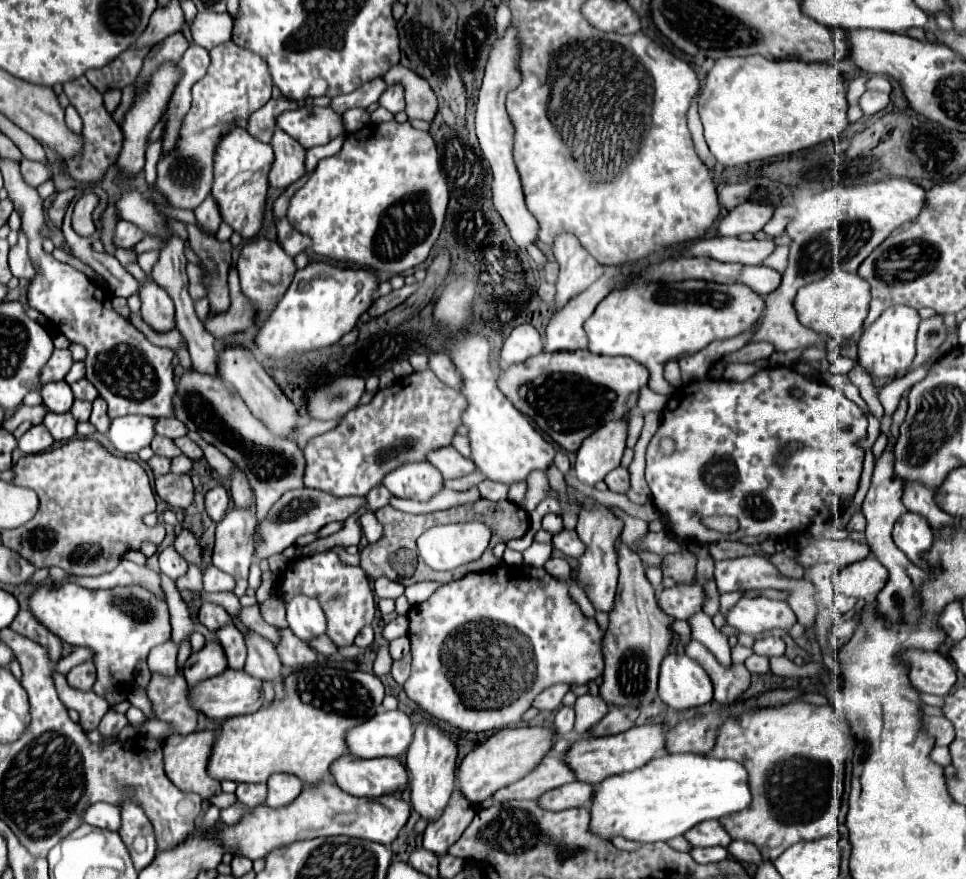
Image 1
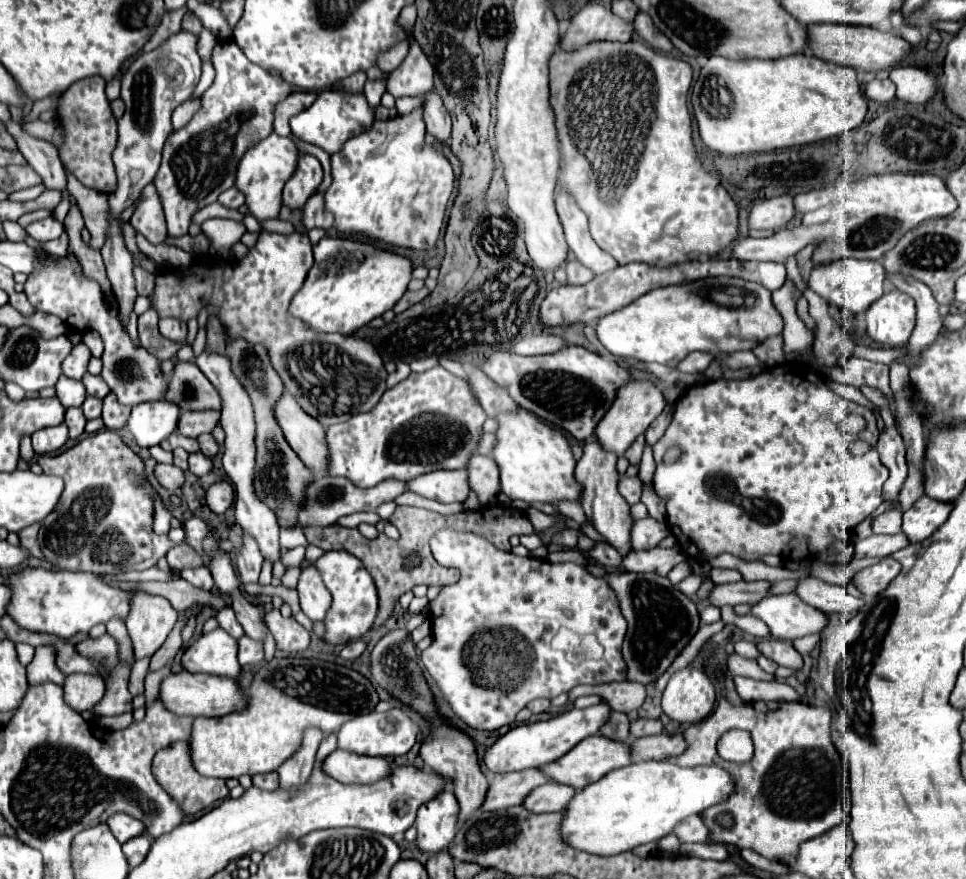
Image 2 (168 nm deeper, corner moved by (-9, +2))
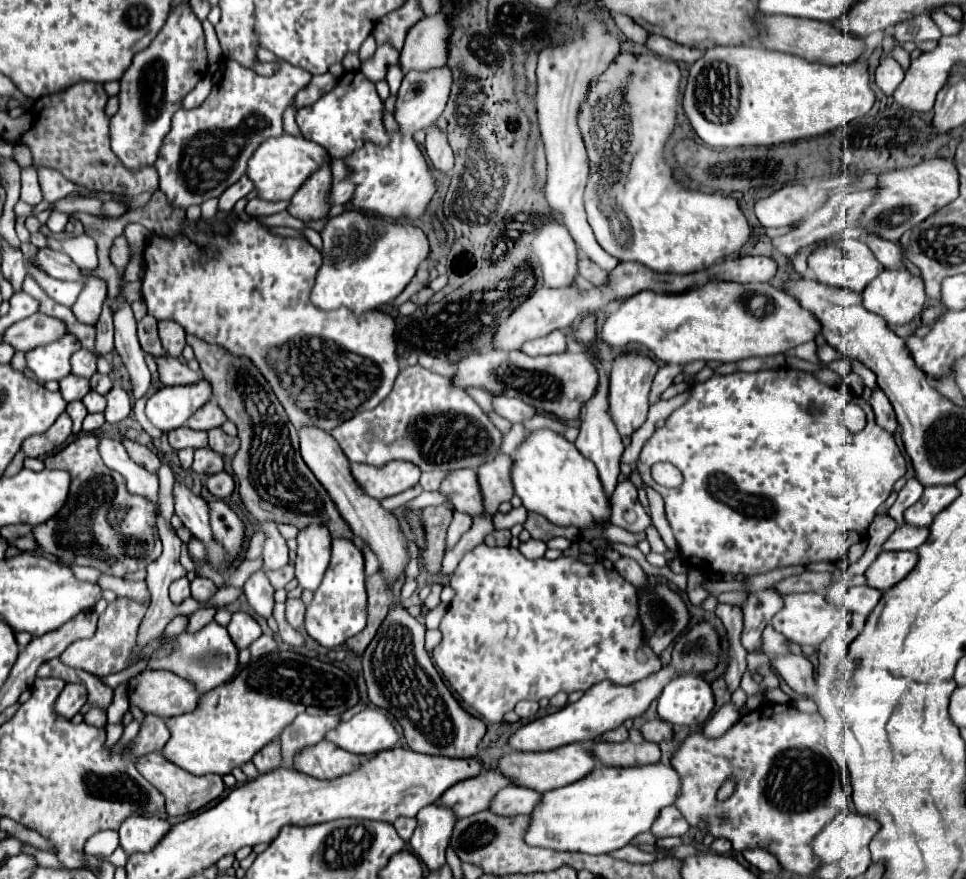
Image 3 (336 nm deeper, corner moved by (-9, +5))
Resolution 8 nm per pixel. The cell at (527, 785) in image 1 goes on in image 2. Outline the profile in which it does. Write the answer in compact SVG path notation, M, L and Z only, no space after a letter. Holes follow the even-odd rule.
M521 770L521 772L507 772L495 774L489 782L489 790L485 794L485 802L481 810L501 810L519 806L523 798L537 786L549 782L539 770Z

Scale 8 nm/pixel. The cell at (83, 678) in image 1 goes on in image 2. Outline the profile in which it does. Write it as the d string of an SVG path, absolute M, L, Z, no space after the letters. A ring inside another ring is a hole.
M73 674L65 678L65 702L77 710L91 710L105 694L105 684L101 676L89 676L89 674Z

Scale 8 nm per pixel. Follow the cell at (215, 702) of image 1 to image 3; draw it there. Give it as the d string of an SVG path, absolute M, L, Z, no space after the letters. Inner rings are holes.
M145 669L129 681L129 703L141 707L143 713L157 713L167 719L191 713L201 695L193 683L169 671Z

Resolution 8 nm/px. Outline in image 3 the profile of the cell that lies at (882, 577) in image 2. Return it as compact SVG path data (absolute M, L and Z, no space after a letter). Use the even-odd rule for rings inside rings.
M881 551L879 557L865 571L867 585L873 589L887 591L899 583L917 563L915 551Z

